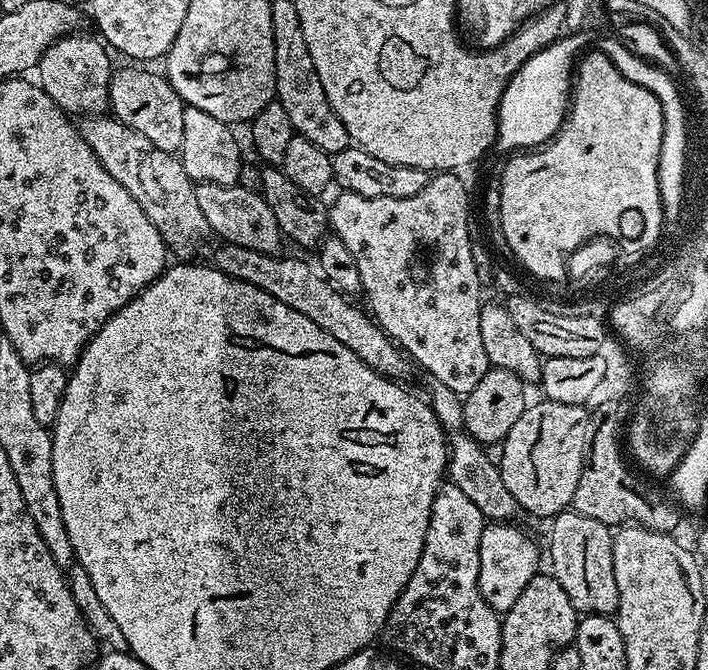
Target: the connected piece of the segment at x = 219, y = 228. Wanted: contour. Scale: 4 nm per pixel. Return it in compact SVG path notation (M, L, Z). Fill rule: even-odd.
M196 184L198 207L206 218L209 229L220 235L226 244L246 246L246 250L258 250L262 254L276 254L281 251L282 233L274 210L264 201L260 192L251 192L239 186L223 188L221 184Z

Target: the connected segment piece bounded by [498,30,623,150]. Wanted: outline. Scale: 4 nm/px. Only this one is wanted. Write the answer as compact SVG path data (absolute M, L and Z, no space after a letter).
M581 30L561 35L549 48L535 52L508 83L508 88L500 100L498 113L498 144L512 150L535 150L561 133L566 126L566 118L575 112L576 86L585 60L592 56L604 56L612 64L612 72L620 72L623 61L606 46L599 35Z

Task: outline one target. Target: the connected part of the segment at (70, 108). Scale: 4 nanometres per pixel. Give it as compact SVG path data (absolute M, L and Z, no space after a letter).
M95 35L63 36L40 56L38 83L58 107L69 114L84 112L85 117L98 116L109 111L108 87L114 71L109 49Z

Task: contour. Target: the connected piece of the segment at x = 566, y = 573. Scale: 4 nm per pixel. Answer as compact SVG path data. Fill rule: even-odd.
M571 510L559 512L551 524L552 541L548 544L548 552L552 555L551 575L555 576L562 590L566 590L577 613L590 616L612 616L618 606L618 582L614 582L613 533L609 525L594 522L594 518L586 518L586 514L578 514Z

